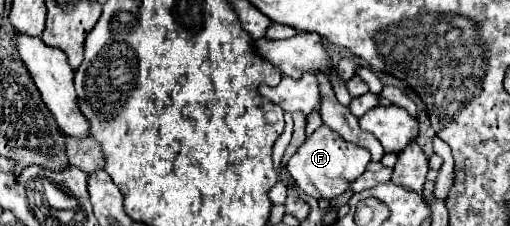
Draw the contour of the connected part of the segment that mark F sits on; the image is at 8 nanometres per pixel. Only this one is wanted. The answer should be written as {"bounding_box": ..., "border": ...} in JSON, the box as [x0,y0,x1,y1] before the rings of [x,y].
{"bounding_box":[287,124,371,200],"border":[[[321,124],[313,136],[309,136],[305,140],[305,144],[291,156],[287,168],[289,168],[289,174],[293,178],[293,182],[311,198],[319,200],[319,198],[325,198],[325,200],[333,200],[337,198],[339,194],[343,194],[351,182],[355,182],[367,168],[371,160],[371,154],[353,144],[353,142],[347,142],[343,140],[337,132],[333,132],[329,126]]]}

